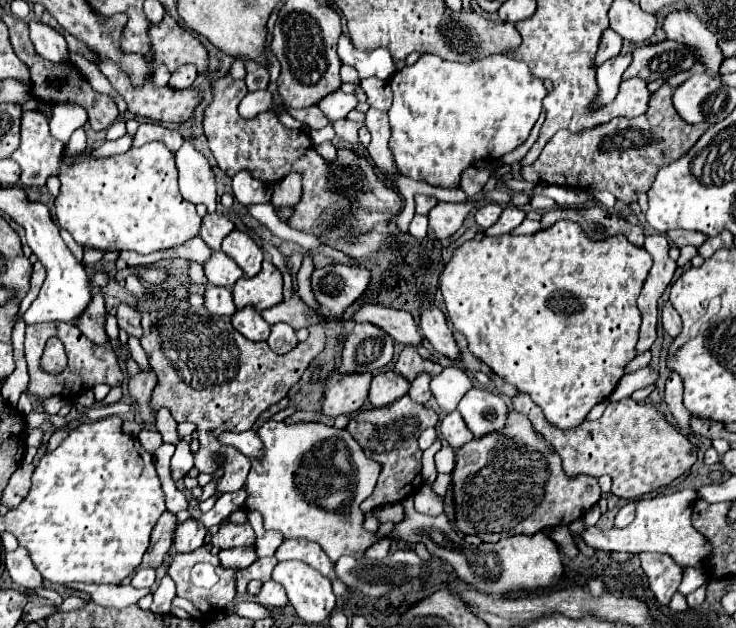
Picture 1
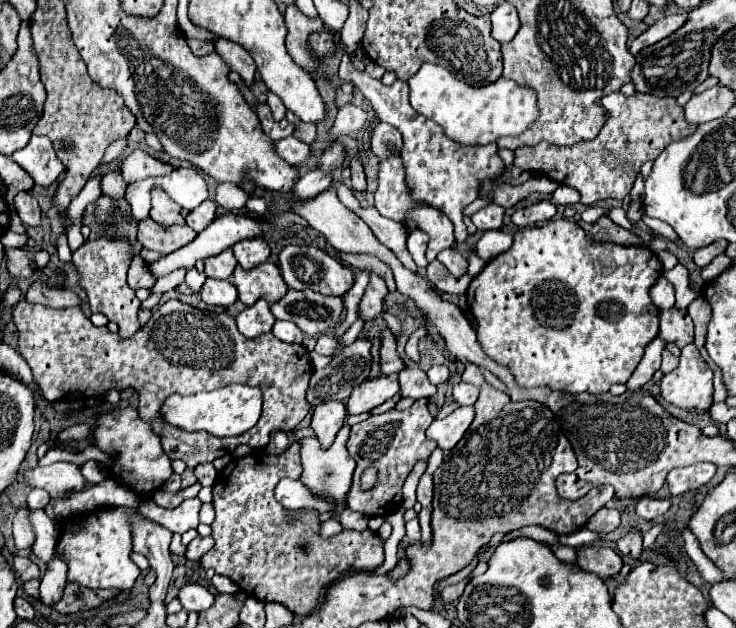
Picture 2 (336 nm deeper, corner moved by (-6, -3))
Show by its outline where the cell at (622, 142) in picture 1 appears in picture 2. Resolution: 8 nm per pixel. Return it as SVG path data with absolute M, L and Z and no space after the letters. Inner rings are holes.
M615 92L603 98L603 106L609 110L611 118L595 140L579 142L579 146L539 142L539 146L529 150L515 150L515 166L521 170L539 172L557 184L577 188L581 202L587 206L607 198L623 200L631 192L633 182L647 160L655 160L665 146L685 140L697 128L685 120L683 108L671 96L657 98L653 94L633 94L625 98L625 94Z

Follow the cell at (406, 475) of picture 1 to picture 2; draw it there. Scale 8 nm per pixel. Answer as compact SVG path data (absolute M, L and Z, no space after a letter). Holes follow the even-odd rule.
M417 400L411 408L403 412L389 410L379 416L369 416L365 422L355 424L351 428L347 450L357 462L351 494L347 500L347 506L351 510L367 516L389 516L391 512L401 508L401 488L407 474L413 470L413 466L419 460L427 460L431 452L437 448L437 444L425 436L425 430L429 428L431 422L433 422L433 416L427 410L427 400ZM367 468L375 468L379 476L375 486L371 486L369 490L363 490L361 476Z

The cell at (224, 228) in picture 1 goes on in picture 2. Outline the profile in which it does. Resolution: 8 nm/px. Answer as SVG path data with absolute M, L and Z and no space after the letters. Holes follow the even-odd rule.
M211 200L203 202L193 212L187 214L187 218L185 218L187 220L187 226L191 226L197 232L205 230L215 220L215 210L217 210L217 204L215 202L211 202Z

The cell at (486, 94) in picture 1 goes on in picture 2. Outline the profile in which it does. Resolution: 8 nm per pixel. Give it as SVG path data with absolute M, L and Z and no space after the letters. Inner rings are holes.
M423 64L419 72L409 78L409 88L411 106L421 116L439 124L451 140L463 146L485 146L497 142L501 136L519 136L529 130L541 114L537 92L503 76L487 86L469 86L441 66Z

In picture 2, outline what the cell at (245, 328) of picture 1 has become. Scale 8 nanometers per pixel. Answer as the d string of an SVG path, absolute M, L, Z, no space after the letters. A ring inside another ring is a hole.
M259 298L253 306L239 312L235 320L237 320L239 332L247 338L257 338L261 334L267 334L267 332L271 332L273 324L275 324L275 318L269 310L269 304L263 298Z

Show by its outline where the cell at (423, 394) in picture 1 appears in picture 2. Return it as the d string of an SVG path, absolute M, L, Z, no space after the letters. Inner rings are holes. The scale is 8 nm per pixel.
M405 368L399 372L399 384L401 384L401 396L403 398L431 398L437 394L437 386L433 386L427 378L427 374L421 368Z

